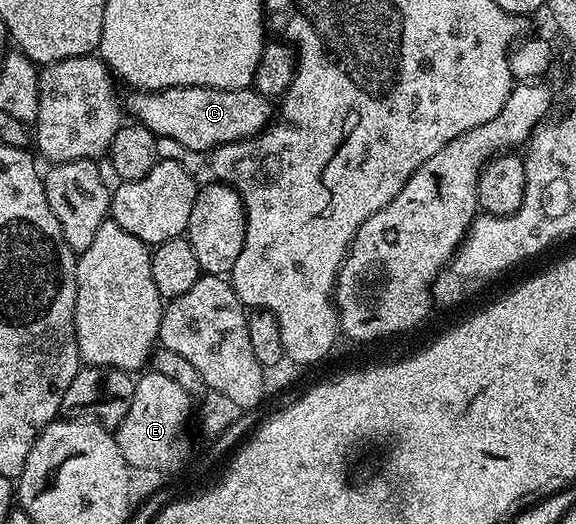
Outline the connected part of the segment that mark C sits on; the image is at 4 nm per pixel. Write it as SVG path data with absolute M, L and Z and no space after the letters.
M252 86L243 89L215 89L214 87L168 87L162 91L138 91L128 92L123 107L129 111L136 122L142 123L151 133L162 139L170 139L179 145L183 145L192 151L212 153L217 147L227 145L231 141L249 139L253 135L265 130L275 115L275 107L271 104L270 96L261 95L253 90Z

